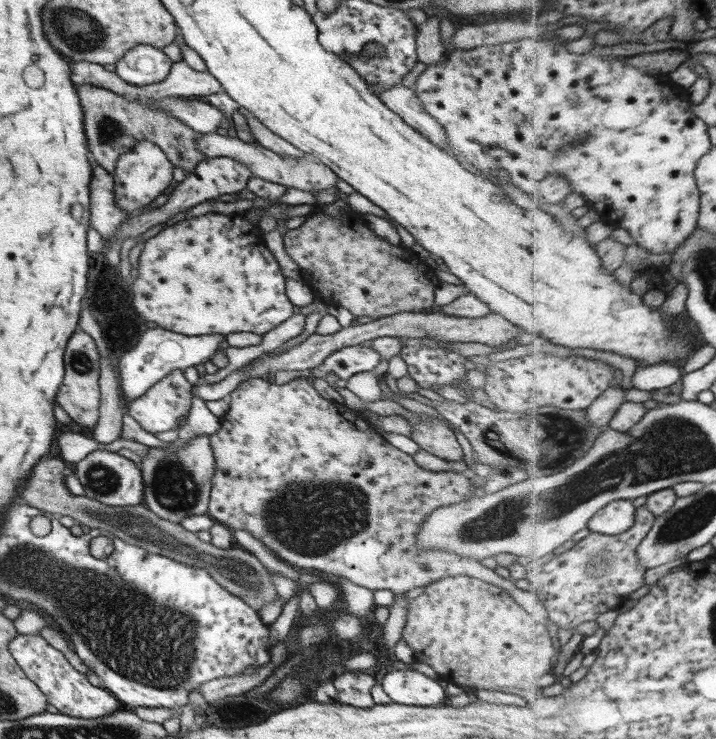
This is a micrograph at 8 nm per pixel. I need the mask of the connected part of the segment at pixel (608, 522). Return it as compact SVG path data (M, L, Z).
M632 499L614 500L596 513L589 522L589 529L592 533L624 534L637 523L637 510Z

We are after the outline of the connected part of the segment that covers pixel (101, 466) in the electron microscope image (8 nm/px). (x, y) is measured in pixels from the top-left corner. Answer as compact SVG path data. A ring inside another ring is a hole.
M95 450L76 464L74 475L84 487L85 495L108 506L136 506L144 504L144 483L141 470L128 458L114 451Z

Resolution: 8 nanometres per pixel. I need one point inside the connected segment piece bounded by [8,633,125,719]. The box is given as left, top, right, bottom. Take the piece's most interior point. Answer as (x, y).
(67, 689)

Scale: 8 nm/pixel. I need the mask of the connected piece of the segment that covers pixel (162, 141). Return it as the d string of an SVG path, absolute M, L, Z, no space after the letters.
M88 83L77 85L82 105L82 118L85 121L85 133L90 156L101 168L111 175L117 168L118 159L132 150L141 140L153 142L162 149L167 159L178 168L185 170L186 175L196 168L206 156L197 147L197 138L201 135L191 129L185 122L170 116L164 109L157 109L146 103L128 100L105 88Z

